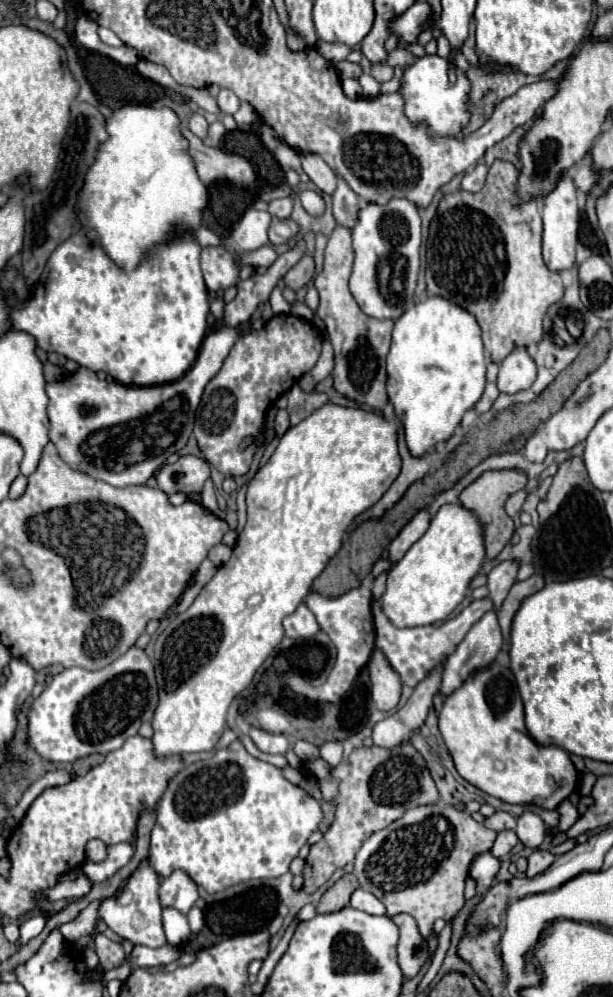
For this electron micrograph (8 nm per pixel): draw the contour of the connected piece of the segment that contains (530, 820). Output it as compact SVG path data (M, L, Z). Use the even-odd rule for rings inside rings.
M525 811L519 819L517 819L517 829L515 829L519 841L525 845L525 847L531 847L531 849L537 849L543 839L545 839L545 823L541 821L539 815L531 813L531 811Z

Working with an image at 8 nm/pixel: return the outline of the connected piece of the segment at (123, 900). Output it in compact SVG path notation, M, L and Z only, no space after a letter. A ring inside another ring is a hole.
M143 861L133 871L133 875L129 877L129 883L119 893L117 899L103 899L101 901L99 917L107 923L107 927L111 931L115 931L121 939L131 941L133 945L161 947L167 939L165 939L165 931L163 931L163 917L161 917L163 909L159 905L157 889L159 889L159 877L157 877L157 873L147 865L147 861Z

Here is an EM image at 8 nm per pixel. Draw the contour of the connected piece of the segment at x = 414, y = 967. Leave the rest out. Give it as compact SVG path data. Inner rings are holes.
M401 913L393 917L393 923L399 927L399 967L407 979L413 979L431 961L429 945L421 937L413 917Z

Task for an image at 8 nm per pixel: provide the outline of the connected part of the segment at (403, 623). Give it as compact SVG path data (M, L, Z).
M443 505L431 519L427 533L397 561L387 575L381 609L395 627L419 627L445 621L467 595L469 581L483 565L485 549L481 525L461 505Z

